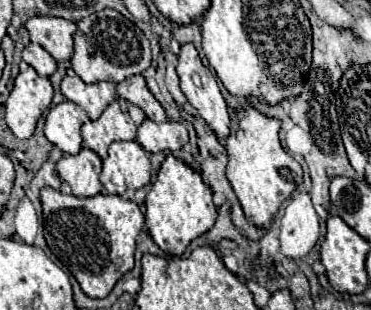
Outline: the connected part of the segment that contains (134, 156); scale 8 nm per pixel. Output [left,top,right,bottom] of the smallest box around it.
[101,140,151,198]

